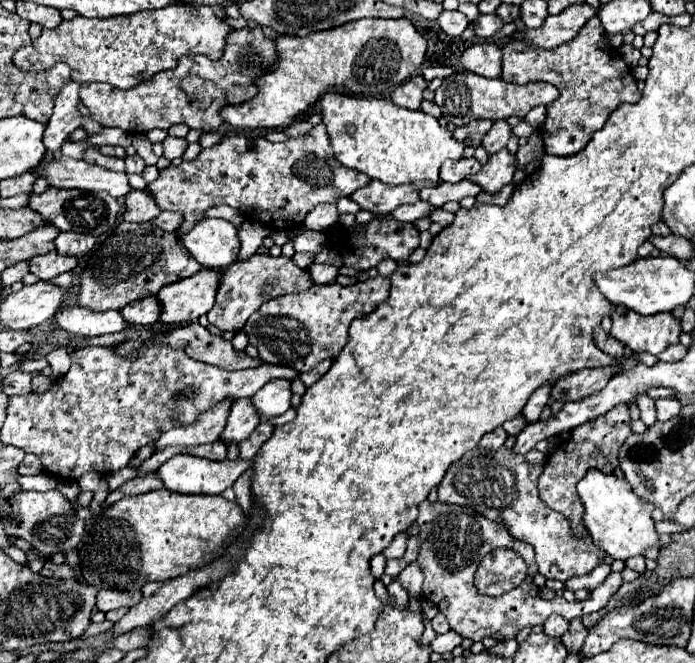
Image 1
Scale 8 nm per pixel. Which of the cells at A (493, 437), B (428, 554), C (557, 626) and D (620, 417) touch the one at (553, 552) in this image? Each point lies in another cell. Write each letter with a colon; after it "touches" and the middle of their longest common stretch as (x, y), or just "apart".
A: touches (490, 449)
B: touches (500, 523)
C: apart
D: touches (553, 508)

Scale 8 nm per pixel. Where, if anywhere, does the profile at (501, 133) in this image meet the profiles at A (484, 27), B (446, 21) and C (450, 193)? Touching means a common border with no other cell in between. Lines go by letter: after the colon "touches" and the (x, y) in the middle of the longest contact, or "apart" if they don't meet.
A: apart
B: apart
C: apart

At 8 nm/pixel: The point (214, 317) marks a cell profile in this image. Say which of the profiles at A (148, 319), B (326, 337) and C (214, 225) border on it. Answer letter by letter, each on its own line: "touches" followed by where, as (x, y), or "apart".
A: apart
B: touches (275, 298)
C: touches (229, 265)

